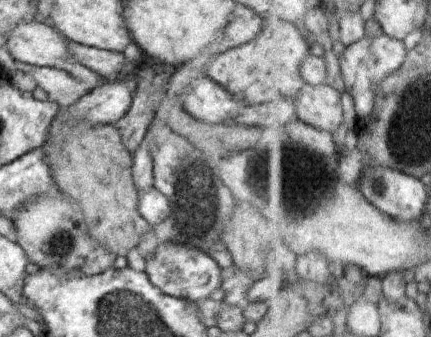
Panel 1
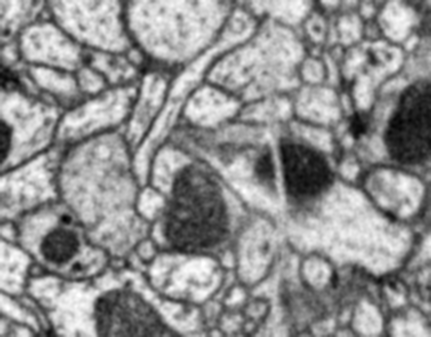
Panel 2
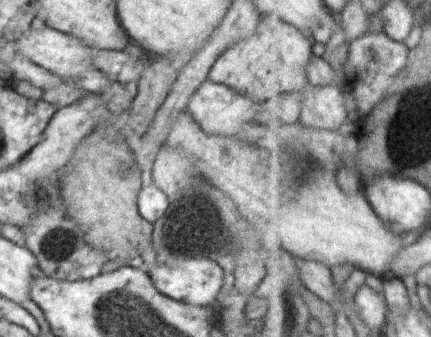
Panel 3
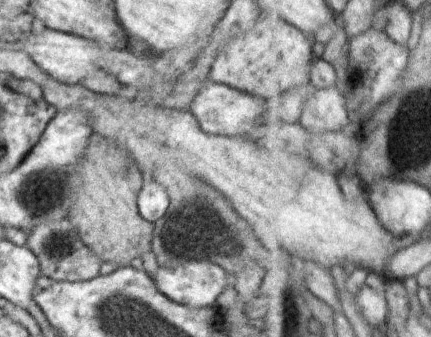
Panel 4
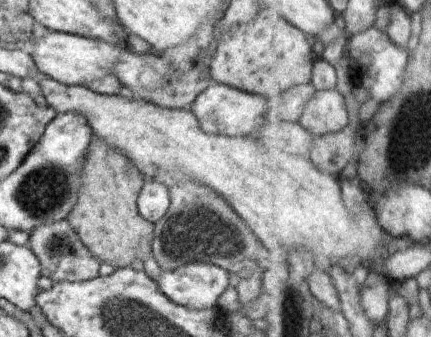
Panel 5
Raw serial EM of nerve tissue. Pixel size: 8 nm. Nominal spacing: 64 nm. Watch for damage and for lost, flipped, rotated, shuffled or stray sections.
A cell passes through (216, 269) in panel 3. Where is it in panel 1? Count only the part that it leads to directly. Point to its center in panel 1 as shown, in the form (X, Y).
(178, 270)

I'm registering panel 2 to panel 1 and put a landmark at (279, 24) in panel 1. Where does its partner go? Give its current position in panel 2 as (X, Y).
(275, 27)

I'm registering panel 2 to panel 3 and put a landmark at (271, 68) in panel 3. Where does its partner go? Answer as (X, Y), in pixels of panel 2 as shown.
(267, 69)

